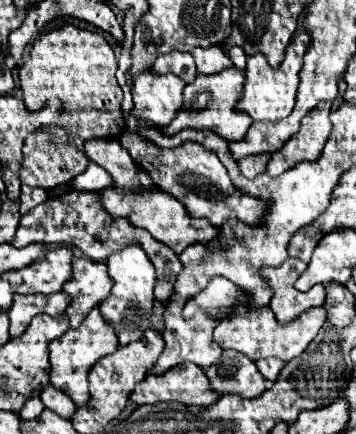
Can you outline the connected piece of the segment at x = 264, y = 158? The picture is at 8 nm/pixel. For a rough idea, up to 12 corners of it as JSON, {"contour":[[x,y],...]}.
{"contour":[[271,154],[241,158],[239,170],[245,178],[265,172]]}

